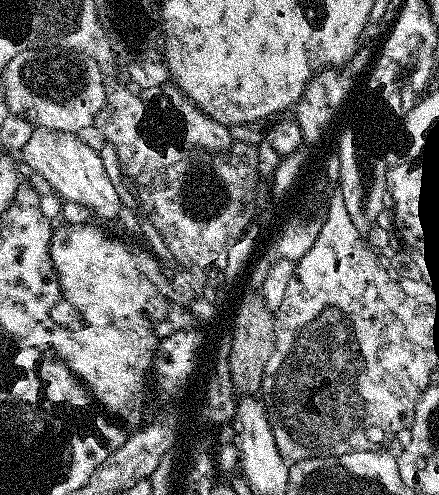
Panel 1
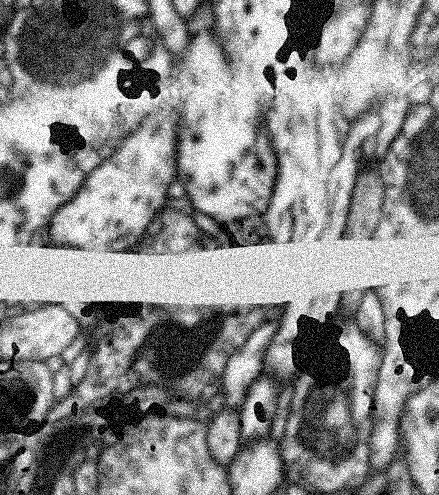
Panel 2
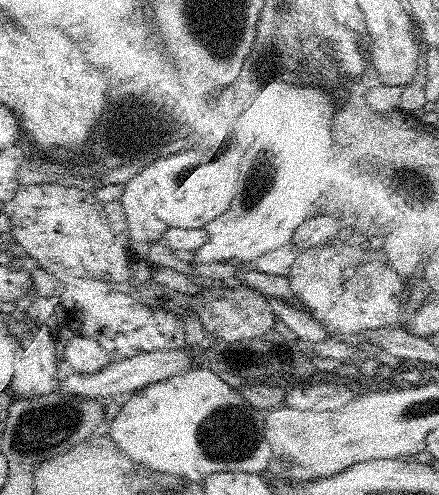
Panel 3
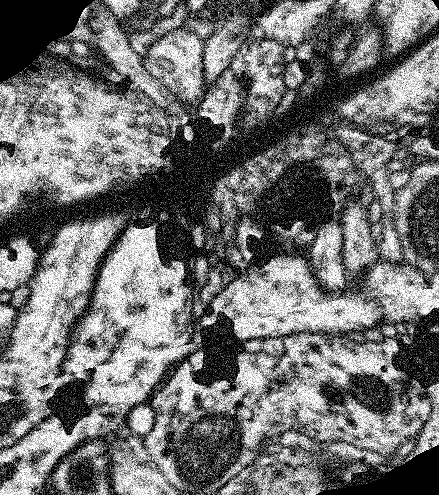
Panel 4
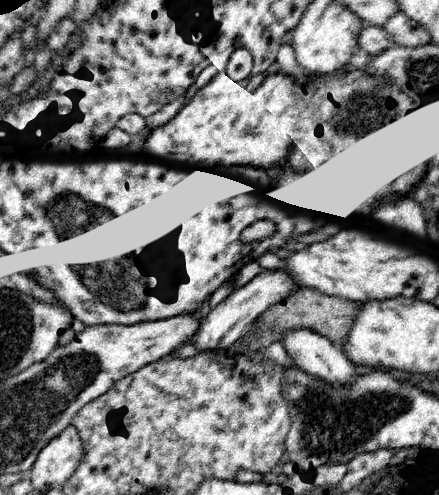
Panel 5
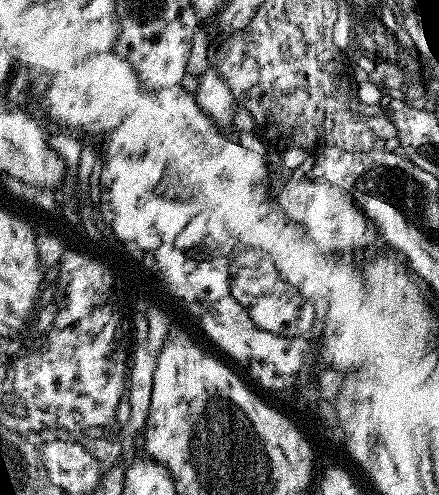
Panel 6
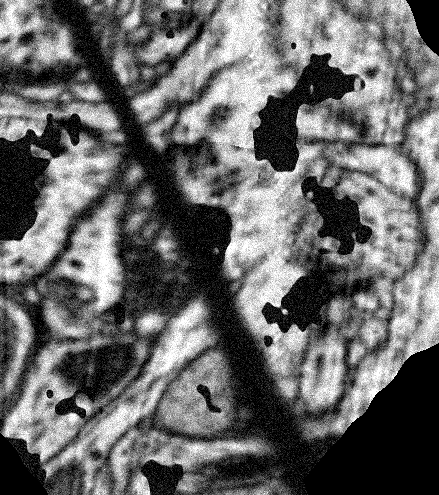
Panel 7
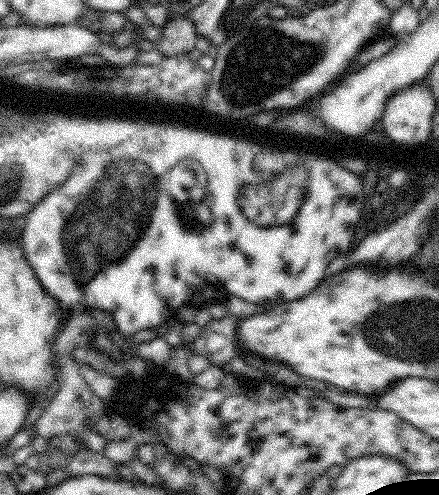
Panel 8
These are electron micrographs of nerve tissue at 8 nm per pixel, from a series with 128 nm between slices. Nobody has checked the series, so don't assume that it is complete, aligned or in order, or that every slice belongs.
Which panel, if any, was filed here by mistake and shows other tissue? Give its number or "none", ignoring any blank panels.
3

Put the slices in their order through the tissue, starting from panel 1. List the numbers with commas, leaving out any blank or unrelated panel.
1, 2, 4, 5, 8, 6, 7

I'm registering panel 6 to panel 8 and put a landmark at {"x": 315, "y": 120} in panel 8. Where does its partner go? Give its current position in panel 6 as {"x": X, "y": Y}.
{"x": 408, "y": 295}

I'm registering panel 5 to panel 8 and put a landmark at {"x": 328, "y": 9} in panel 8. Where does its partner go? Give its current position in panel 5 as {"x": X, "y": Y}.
{"x": 419, "y": 441}

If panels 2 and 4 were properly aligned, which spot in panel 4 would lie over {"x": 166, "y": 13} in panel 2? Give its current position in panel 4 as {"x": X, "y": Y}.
{"x": 140, "y": 426}

